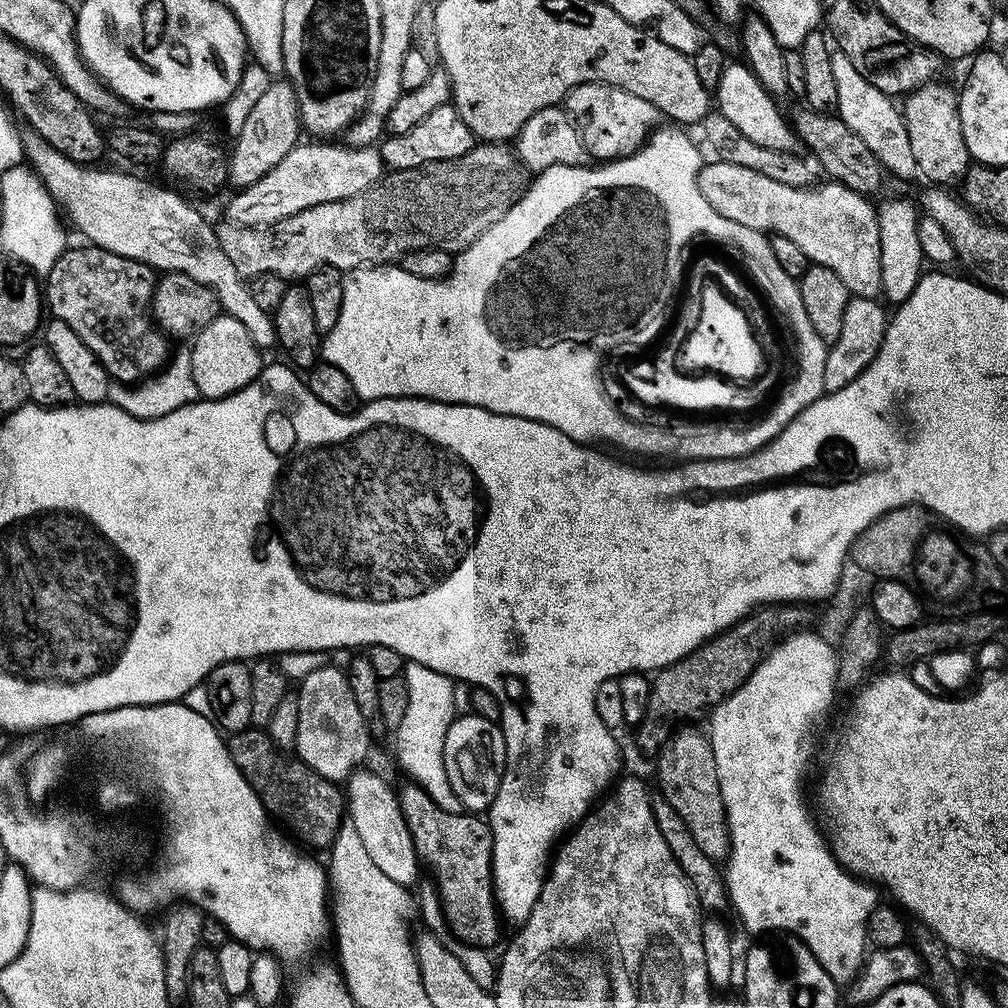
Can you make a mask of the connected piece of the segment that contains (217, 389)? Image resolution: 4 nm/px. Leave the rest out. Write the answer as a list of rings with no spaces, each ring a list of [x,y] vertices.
[[[227,314],[216,316],[209,326],[193,337],[191,344],[193,346],[188,352],[191,374],[203,399],[219,400],[236,393],[246,387],[264,367],[264,361],[260,358],[261,351],[250,338],[244,324]]]

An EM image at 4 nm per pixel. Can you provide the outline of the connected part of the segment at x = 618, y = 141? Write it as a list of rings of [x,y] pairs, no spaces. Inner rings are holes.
[[[579,84],[576,88],[569,90],[562,101],[562,107],[575,124],[585,153],[591,159],[593,156],[593,161],[596,162],[619,160],[623,156],[631,155],[648,139],[650,133],[657,127],[656,119],[661,119],[662,116],[659,109],[651,105],[650,102],[610,84]]]

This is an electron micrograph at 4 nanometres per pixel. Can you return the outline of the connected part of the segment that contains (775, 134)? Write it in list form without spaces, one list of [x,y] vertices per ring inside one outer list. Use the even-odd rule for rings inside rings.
[[[725,63],[714,93],[715,107],[726,118],[730,118],[730,122],[734,122],[734,126],[738,126],[738,130],[742,130],[746,138],[750,138],[750,142],[758,142],[758,146],[766,146],[766,150],[796,152],[798,137],[786,121],[785,115],[783,118],[780,114],[777,101],[769,96],[747,63],[739,63]]]

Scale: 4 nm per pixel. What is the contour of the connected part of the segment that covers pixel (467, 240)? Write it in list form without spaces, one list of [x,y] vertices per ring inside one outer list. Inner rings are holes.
[[[480,142],[470,149],[466,154],[462,154],[458,158],[450,158],[449,160],[436,160],[433,163],[420,164],[414,167],[401,167],[392,172],[389,171],[380,181],[379,184],[373,185],[370,188],[362,191],[361,194],[354,194],[345,200],[335,200],[334,202],[326,202],[318,206],[310,206],[306,210],[302,210],[298,214],[294,214],[290,218],[282,218],[273,224],[266,224],[258,228],[251,229],[250,234],[244,236],[232,236],[226,240],[226,249],[230,261],[240,272],[244,278],[251,278],[258,274],[278,274],[285,282],[295,281],[297,278],[307,278],[318,266],[334,266],[339,268],[341,272],[347,274],[355,270],[355,268],[370,268],[373,266],[392,266],[403,260],[405,256],[413,255],[424,249],[440,249],[444,252],[457,254],[466,251],[472,243],[475,242],[480,235],[490,230],[492,226],[511,207],[514,207],[517,200],[520,199],[526,188],[524,176],[526,177],[525,169],[522,167],[519,160],[516,159],[516,153],[511,147],[505,146],[500,142]]]

